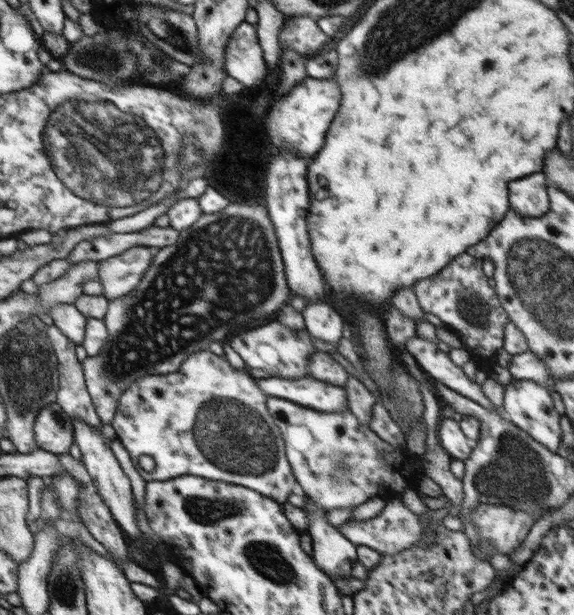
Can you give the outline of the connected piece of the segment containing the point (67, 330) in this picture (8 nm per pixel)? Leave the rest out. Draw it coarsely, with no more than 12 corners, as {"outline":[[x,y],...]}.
{"outline":[[59,303],[49,316],[75,345],[85,338],[87,318],[74,304]]}

